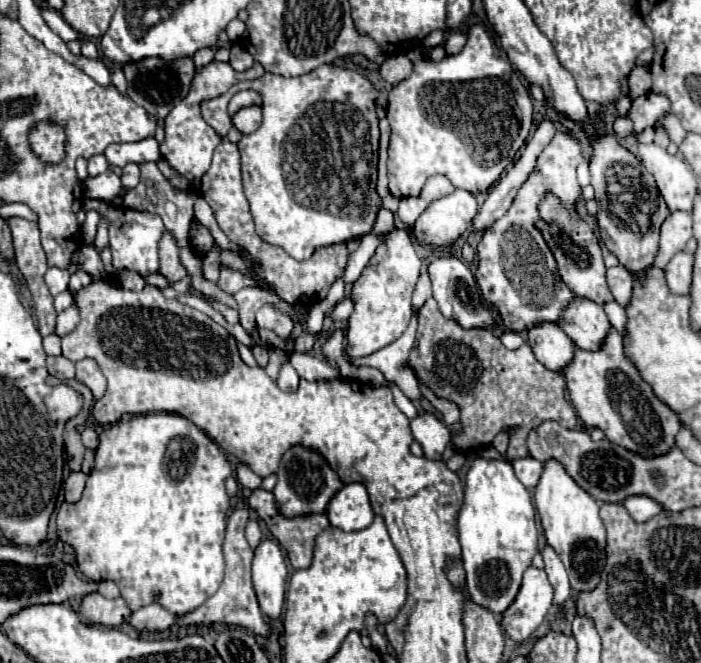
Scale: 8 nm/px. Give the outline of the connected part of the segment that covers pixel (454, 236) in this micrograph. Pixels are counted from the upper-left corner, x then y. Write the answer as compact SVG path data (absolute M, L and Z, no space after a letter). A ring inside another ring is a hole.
M454 190L452 194L434 200L420 214L412 226L412 234L422 244L450 248L472 228L476 212L476 198L466 190Z

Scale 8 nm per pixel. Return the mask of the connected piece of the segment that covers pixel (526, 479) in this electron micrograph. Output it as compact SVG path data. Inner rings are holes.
M528 456L528 458L522 458L522 460L514 460L512 466L514 466L514 472L516 472L518 480L520 480L528 490L534 490L536 484L538 484L538 480L540 480L540 474L542 474L542 470L544 470L544 464Z

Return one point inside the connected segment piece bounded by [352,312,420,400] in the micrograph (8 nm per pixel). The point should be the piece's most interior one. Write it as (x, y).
(391, 361)

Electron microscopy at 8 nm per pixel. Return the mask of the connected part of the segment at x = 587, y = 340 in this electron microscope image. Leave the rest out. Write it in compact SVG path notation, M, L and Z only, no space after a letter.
M574 298L562 310L558 326L570 336L570 340L578 348L594 350L606 338L610 322L600 304L588 298Z

